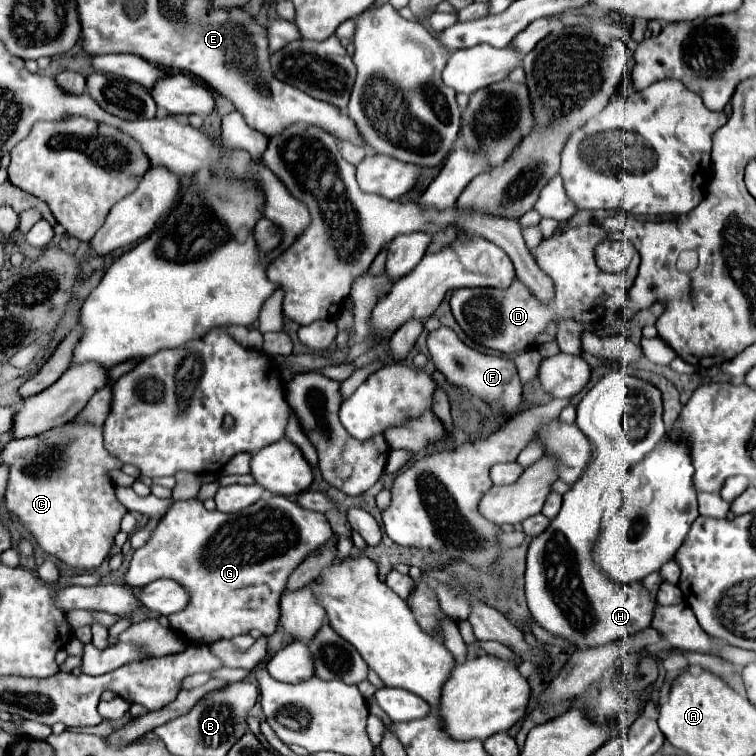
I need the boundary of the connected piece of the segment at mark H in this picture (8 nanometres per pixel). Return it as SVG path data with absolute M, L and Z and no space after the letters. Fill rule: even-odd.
M620 369L604 375L576 407L576 425L596 445L596 459L586 467L570 491L564 493L562 509L556 519L552 519L550 527L534 537L528 547L526 601L540 627L578 647L606 645L632 637L650 625L654 601L640 583L610 583L610 579L594 567L590 551L600 527L602 495L612 495L616 487L620 489L626 483L630 469L662 441L666 435L662 413L662 391L650 381L622 373ZM636 383L638 389L630 391L632 411L626 413L626 421L636 423L638 413L638 433L625 433L624 411L620 413L620 409L624 409L624 399L628 399L628 387L636 387Z

